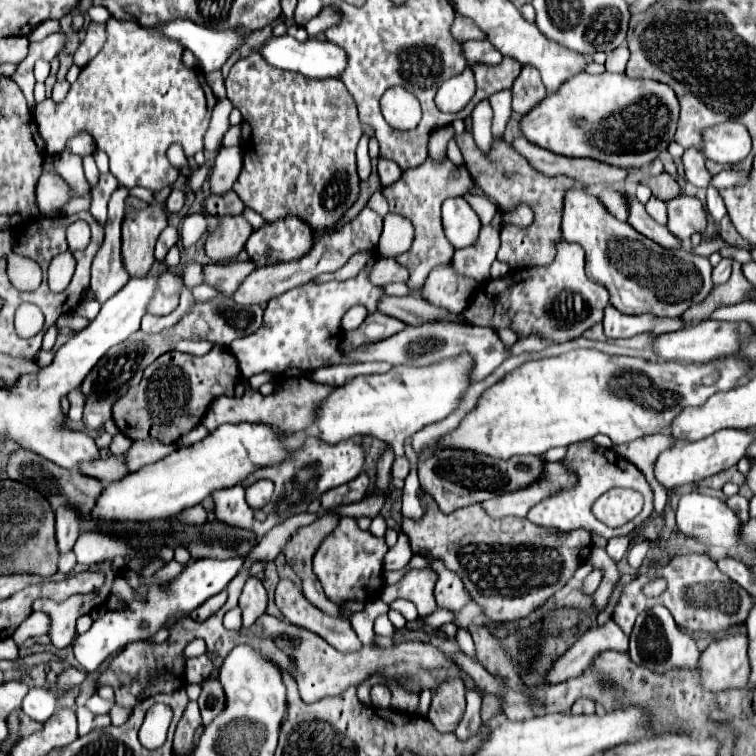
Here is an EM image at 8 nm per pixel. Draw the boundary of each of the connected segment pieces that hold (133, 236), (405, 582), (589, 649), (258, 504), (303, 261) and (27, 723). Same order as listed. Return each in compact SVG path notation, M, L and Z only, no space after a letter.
M150 202L146 208L126 206L122 222L122 260L130 276L146 276L150 272L156 260L156 240L166 226L166 212L160 204Z
M410 570L410 572L396 584L385 586L380 598L388 605L397 599L410 600L410 602L416 604L420 616L430 616L430 614L438 608L438 606L436 606L436 600L434 600L434 584L436 584L436 580L438 580L438 576L436 576L436 572L432 572L432 570Z
M612 618L602 626L590 628L576 640L576 644L550 670L548 684L558 684L582 674L604 650L628 650L628 636L622 628L618 628L618 624L614 624Z
M258 480L246 488L246 502L250 508L258 510L262 508L262 504L266 504L266 500L270 500L272 494L274 494L274 484L270 480Z
M366 206L354 220L346 222L344 226L336 226L330 232L320 234L320 240L314 242L312 250L306 256L302 256L298 260L290 260L290 262L278 262L278 264L262 266L256 272L252 272L242 282L242 288L238 288L234 292L234 302L242 304L242 306L266 304L274 296L280 296L282 292L288 292L290 288L296 288L296 286L302 286L302 284L314 280L318 274L336 272L338 268L342 268L348 262L348 258L352 254L360 252L360 250L374 250L378 240L380 240L380 232L382 232L382 218Z
M20 714L20 720L22 720L22 730L20 730L20 734L18 734L18 740L20 740L22 736L28 736L28 734L32 734L32 732L36 732L36 730L42 728L40 722L30 720L26 714Z

